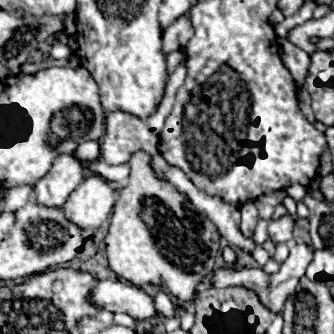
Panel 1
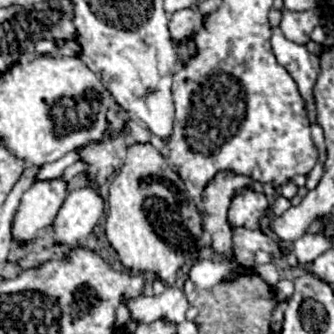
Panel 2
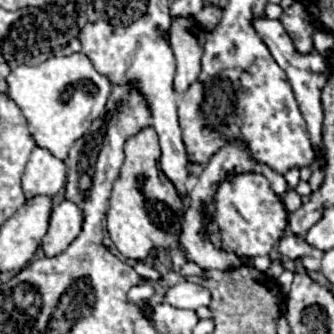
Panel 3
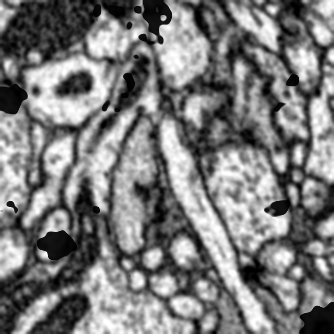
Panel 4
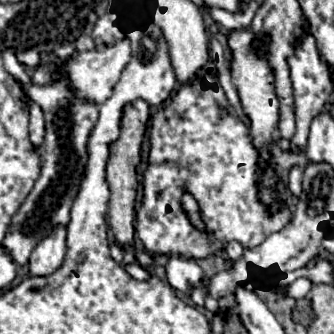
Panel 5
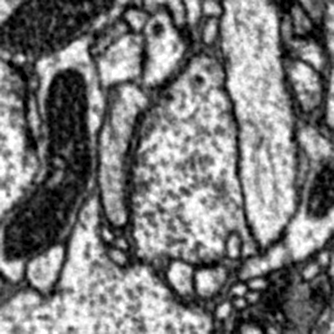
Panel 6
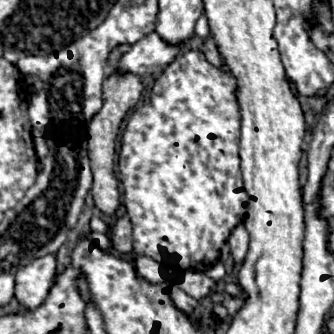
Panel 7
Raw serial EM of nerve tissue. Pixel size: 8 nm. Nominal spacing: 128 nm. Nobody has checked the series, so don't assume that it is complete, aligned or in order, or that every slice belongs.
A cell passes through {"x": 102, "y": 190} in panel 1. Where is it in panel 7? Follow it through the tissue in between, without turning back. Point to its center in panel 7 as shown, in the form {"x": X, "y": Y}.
{"x": 34, "y": 282}

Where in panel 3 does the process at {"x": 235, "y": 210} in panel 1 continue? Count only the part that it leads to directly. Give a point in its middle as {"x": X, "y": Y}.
{"x": 295, "y": 247}

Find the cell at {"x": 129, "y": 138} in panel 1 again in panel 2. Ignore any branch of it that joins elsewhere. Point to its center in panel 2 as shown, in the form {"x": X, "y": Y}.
{"x": 137, "y": 135}

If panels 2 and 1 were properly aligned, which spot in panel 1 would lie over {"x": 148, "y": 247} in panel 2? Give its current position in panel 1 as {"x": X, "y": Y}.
{"x": 151, "y": 248}

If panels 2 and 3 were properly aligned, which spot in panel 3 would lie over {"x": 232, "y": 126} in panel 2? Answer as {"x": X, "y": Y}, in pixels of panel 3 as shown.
{"x": 235, "y": 129}

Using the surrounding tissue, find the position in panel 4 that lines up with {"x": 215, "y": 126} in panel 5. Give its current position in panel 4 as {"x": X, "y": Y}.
{"x": 213, "y": 122}

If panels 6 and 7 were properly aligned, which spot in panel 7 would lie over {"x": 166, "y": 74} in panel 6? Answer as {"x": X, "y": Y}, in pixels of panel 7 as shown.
{"x": 166, "y": 75}

